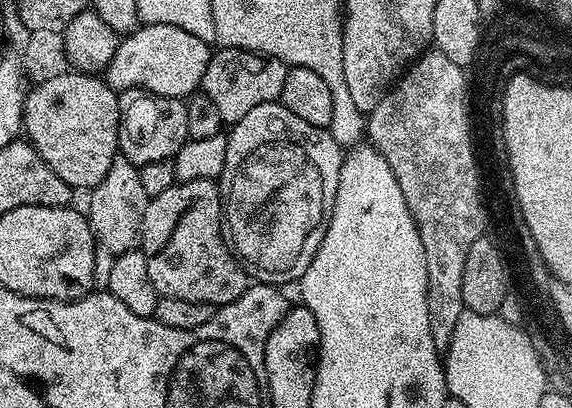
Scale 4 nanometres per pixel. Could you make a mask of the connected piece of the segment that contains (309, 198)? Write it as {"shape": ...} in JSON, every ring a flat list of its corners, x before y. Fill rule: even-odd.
{"shape":[[279,101,261,103,261,107,253,107,253,111,249,111,249,115,234,122,230,129,226,134,225,167,222,178,218,182,219,196,223,199,223,223,226,236,229,238,229,244,235,256,239,258,240,267,247,272,248,278,252,282,287,287,290,281,298,282,302,279,309,263,313,263,313,255,317,255,317,247,321,247,321,239,325,239,329,213,325,208,325,201,323,205,323,193,327,193,326,200,328,202,337,199,337,179,341,175,341,163,345,156,344,150,331,137,327,129,318,129,305,123,305,119,297,119,297,115,293,115,293,111,286,109]]}

